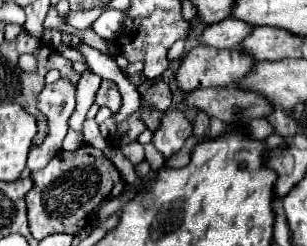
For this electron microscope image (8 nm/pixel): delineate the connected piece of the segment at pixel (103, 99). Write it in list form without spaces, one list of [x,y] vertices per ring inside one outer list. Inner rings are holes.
[[[103,80],[101,82],[101,88],[97,90],[97,96],[95,96],[95,102],[99,106],[107,106],[113,114],[119,110],[121,106],[121,94],[119,94],[119,88],[117,84],[109,82],[109,80]]]

